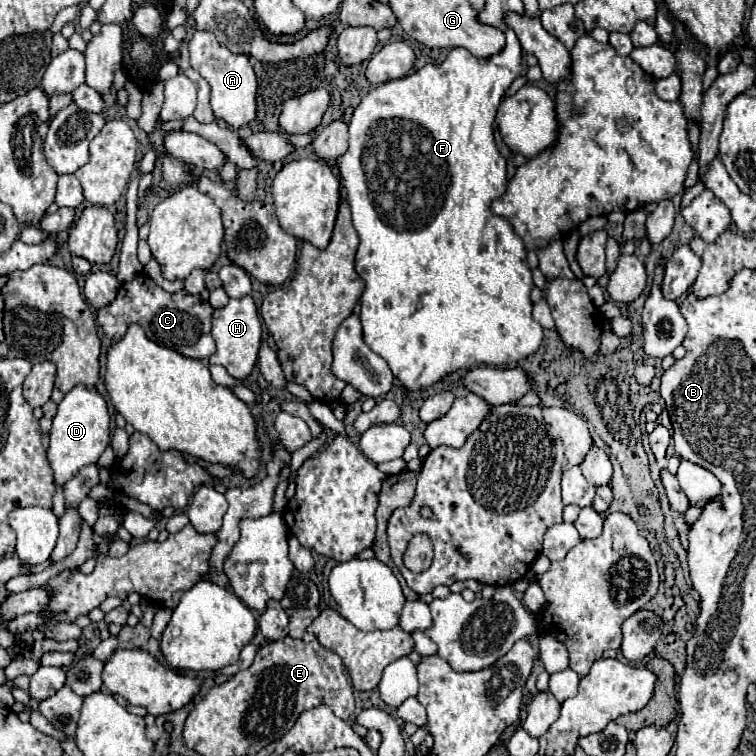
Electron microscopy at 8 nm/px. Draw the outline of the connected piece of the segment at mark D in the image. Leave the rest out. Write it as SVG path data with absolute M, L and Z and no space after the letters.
M76 385L72 391L64 395L64 399L58 405L58 413L52 421L48 461L54 471L56 485L62 485L68 479L72 479L80 467L96 463L108 445L110 445L110 413L104 397L98 393L96 387Z

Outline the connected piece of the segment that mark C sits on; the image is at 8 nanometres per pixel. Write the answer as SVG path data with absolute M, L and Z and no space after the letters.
M140 271L130 283L122 283L116 299L110 305L98 309L98 323L114 341L122 339L130 325L140 325L146 337L158 345L174 349L190 359L208 359L216 351L212 339L212 311L214 309L210 303L200 295L190 295L184 289L178 293L168 293L144 271Z

